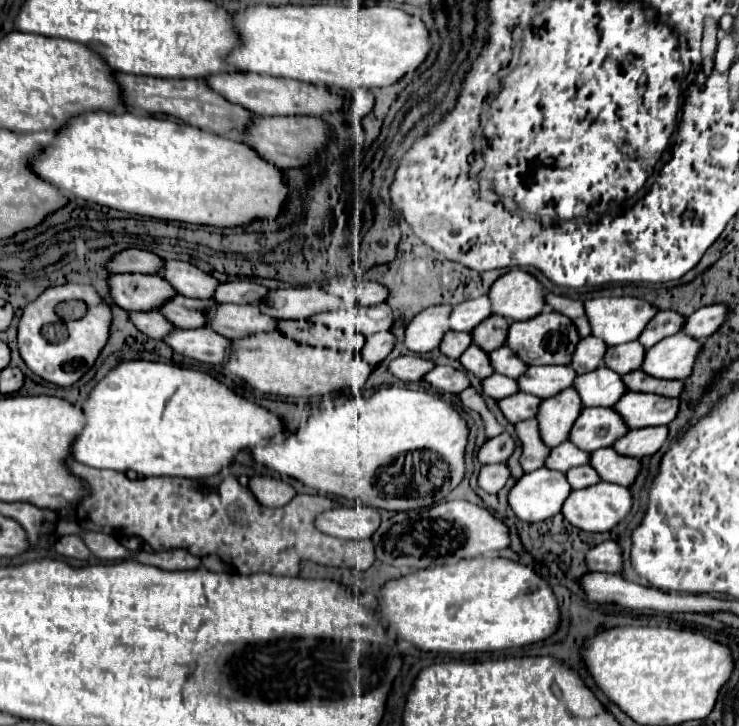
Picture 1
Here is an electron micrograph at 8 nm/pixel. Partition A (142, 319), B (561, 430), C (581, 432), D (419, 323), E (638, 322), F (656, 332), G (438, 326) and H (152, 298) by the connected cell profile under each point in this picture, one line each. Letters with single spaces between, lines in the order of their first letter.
A
B
C
D G
E
F
H

